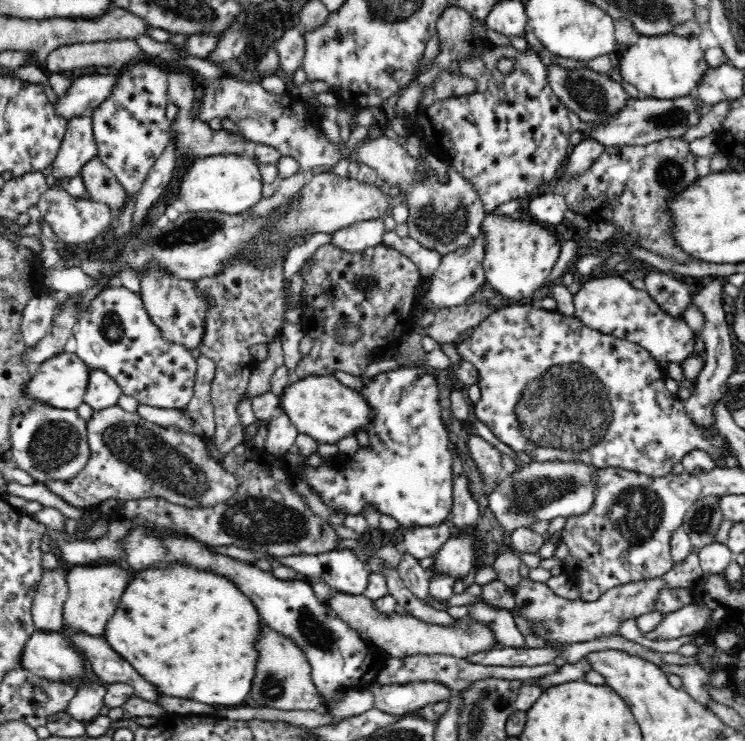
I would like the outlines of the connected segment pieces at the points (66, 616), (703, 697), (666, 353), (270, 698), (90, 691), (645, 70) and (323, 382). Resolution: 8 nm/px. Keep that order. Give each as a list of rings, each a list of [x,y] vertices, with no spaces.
[[[118,562],[74,565],[69,568],[65,578],[67,595],[63,604],[63,621],[89,635],[102,635],[106,623],[117,609],[120,597],[132,579],[134,571],[131,573],[128,569],[128,565]]]
[[[665,663],[660,664],[658,669],[662,673],[674,674],[674,676],[679,676],[682,680],[682,687],[694,700],[702,703],[705,706],[705,703],[709,700],[712,700],[706,695],[706,691],[702,689],[703,682],[709,682],[708,673],[697,664],[673,664]]]
[[[617,274],[593,276],[581,284],[573,296],[575,317],[584,326],[627,340],[646,349],[663,372],[670,364],[678,364],[694,352],[696,336],[682,315],[672,315],[650,295],[647,289],[636,289]]]
[[[263,620],[259,622],[257,638],[258,642],[254,646],[258,646],[258,666],[254,668],[250,698],[260,702],[263,707],[287,711],[319,710],[320,714],[325,714],[326,711],[322,709],[319,692],[311,679],[311,667],[308,659],[296,642],[270,628],[270,625],[267,625]]]
[[[92,681],[78,687],[74,698],[70,699],[66,713],[72,718],[88,723],[98,717],[103,706],[103,696],[107,691],[105,684]]]
[[[677,34],[639,37],[629,44],[619,59],[618,73],[626,84],[631,84],[650,99],[677,99],[694,92],[697,80],[709,65],[704,60],[696,36],[687,38]]]
[[[329,375],[302,378],[302,381],[287,386],[281,397],[283,412],[298,428],[299,433],[309,435],[316,442],[337,444],[346,438],[356,437],[360,431],[368,433],[375,422],[373,410],[366,396],[363,396],[362,392],[344,386],[336,377],[330,378]]]

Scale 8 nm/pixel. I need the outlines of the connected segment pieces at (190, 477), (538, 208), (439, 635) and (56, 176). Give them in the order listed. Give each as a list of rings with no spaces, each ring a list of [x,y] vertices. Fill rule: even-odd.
[[[118,405],[96,411],[87,421],[87,436],[91,458],[82,472],[70,480],[46,482],[54,494],[72,506],[89,510],[106,498],[130,500],[138,495],[156,495],[168,503],[192,508],[228,501],[237,491],[237,479],[220,467],[205,438],[151,424],[138,413],[124,412]]]
[[[560,192],[538,193],[528,202],[529,214],[541,224],[555,225],[564,220],[565,198]]]
[[[333,591],[332,597],[327,601],[330,608],[334,609],[338,616],[350,625],[354,630],[358,629],[366,633],[374,645],[388,652],[392,657],[404,658],[412,655],[445,654],[459,659],[468,659],[480,651],[487,651],[495,644],[493,634],[483,624],[476,624],[471,618],[460,619],[460,624],[454,626],[438,626],[437,624],[424,624],[411,614],[401,617],[393,612],[387,617],[382,617],[375,609],[375,604],[364,595],[342,594]],[[468,625],[468,630],[465,626]]]
[[[86,114],[71,118],[56,158],[47,170],[51,188],[63,190],[63,181],[80,177],[84,164],[97,157],[96,151],[91,117]]]

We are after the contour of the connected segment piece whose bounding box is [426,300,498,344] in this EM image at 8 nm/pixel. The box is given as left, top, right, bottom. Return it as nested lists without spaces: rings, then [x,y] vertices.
[[[488,300],[472,302],[462,306],[442,308],[434,314],[434,322],[426,329],[437,344],[451,342],[458,338],[458,334],[466,328],[473,329],[480,322],[491,317],[497,310]]]

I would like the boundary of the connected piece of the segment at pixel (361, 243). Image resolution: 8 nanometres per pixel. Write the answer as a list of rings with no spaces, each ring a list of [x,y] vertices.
[[[362,220],[333,232],[332,244],[349,253],[361,252],[378,245],[381,242],[382,232],[384,232],[382,220]]]

